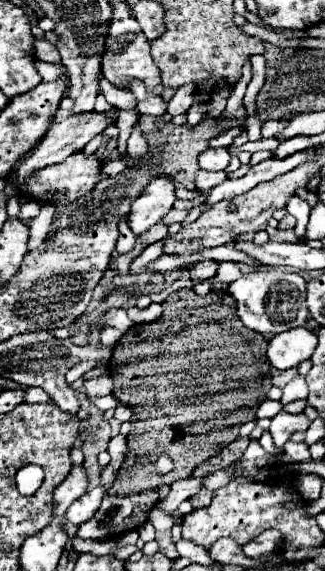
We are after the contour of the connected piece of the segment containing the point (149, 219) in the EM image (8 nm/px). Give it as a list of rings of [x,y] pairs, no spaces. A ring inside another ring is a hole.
[[[172,176],[154,178],[140,198],[132,202],[132,210],[128,214],[128,224],[132,232],[138,236],[154,226],[174,204],[174,182]]]

